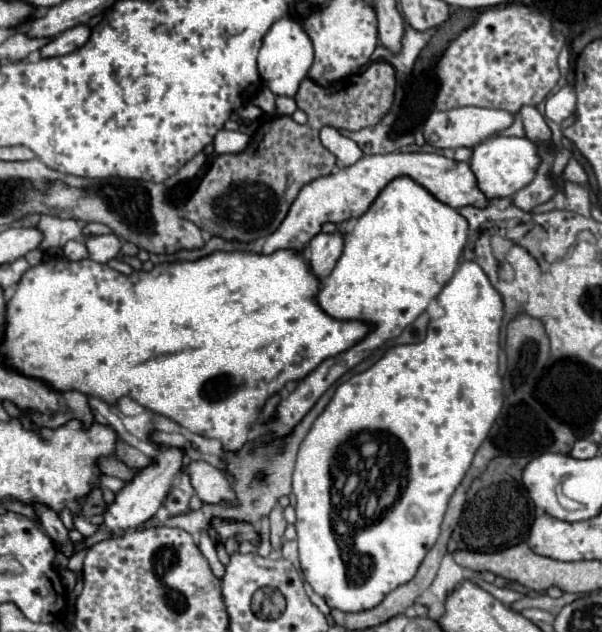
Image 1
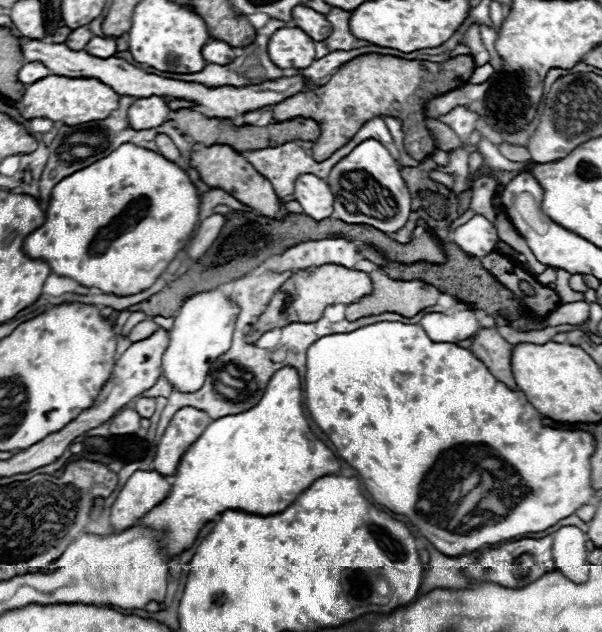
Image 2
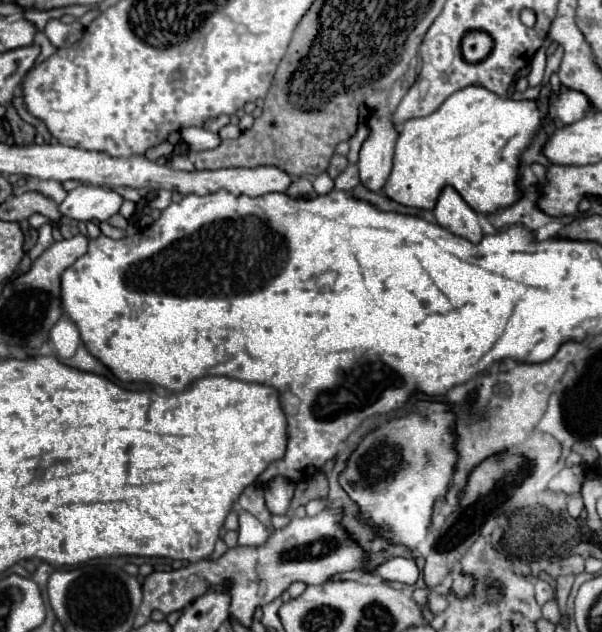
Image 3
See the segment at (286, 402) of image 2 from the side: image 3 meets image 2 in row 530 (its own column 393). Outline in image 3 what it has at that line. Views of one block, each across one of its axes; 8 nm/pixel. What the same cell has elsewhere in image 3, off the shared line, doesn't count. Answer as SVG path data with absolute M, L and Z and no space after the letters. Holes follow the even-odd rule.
M470 84L446 98L446 102L436 112L422 118L410 118L402 124L394 152L394 166L386 180L384 192L388 198L404 206L430 210L438 200L442 188L454 186L456 192L466 200L466 204L476 212L492 214L498 208L512 206L522 198L518 178L520 156L532 144L542 124L540 106L536 100L512 100L498 96L480 84Z

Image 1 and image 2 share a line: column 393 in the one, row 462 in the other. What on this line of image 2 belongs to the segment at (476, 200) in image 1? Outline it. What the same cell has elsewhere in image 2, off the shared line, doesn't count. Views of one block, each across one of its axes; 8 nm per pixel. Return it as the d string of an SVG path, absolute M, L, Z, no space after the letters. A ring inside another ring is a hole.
M192 406L180 408L160 438L158 454L154 456L154 470L174 476L182 454L202 436L210 422L212 418L204 410L196 410Z

